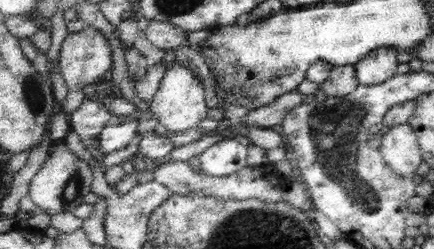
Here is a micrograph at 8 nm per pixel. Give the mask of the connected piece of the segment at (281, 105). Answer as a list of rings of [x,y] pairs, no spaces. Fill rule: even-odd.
[[[298,90],[291,91],[289,94],[283,94],[279,96],[271,105],[262,106],[259,110],[254,110],[247,118],[246,124],[248,127],[257,128],[271,128],[277,126],[284,121],[287,111],[297,108],[299,104],[303,104],[303,94],[299,93]]]

